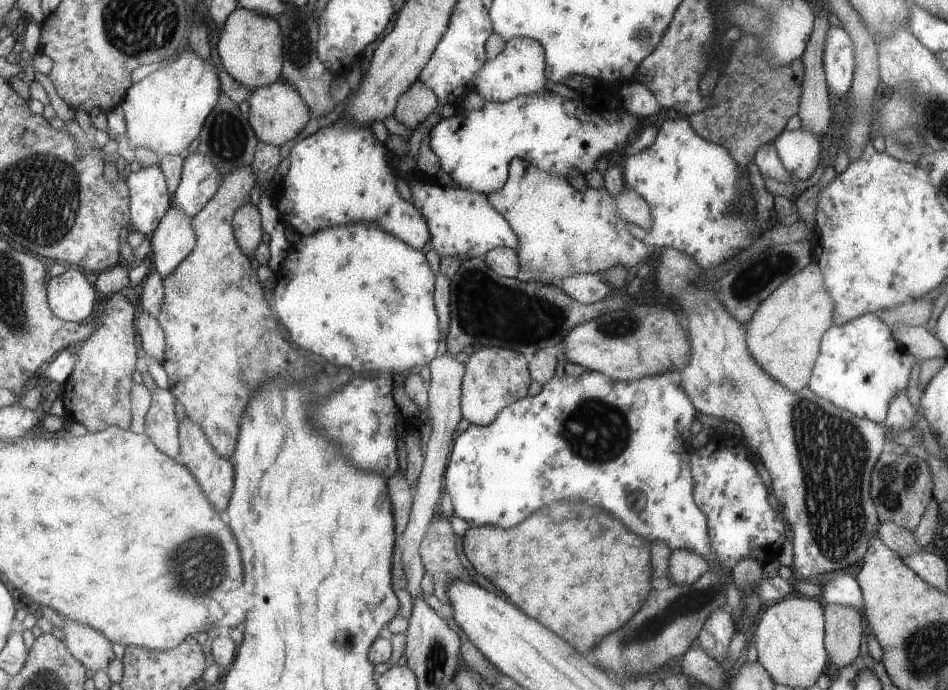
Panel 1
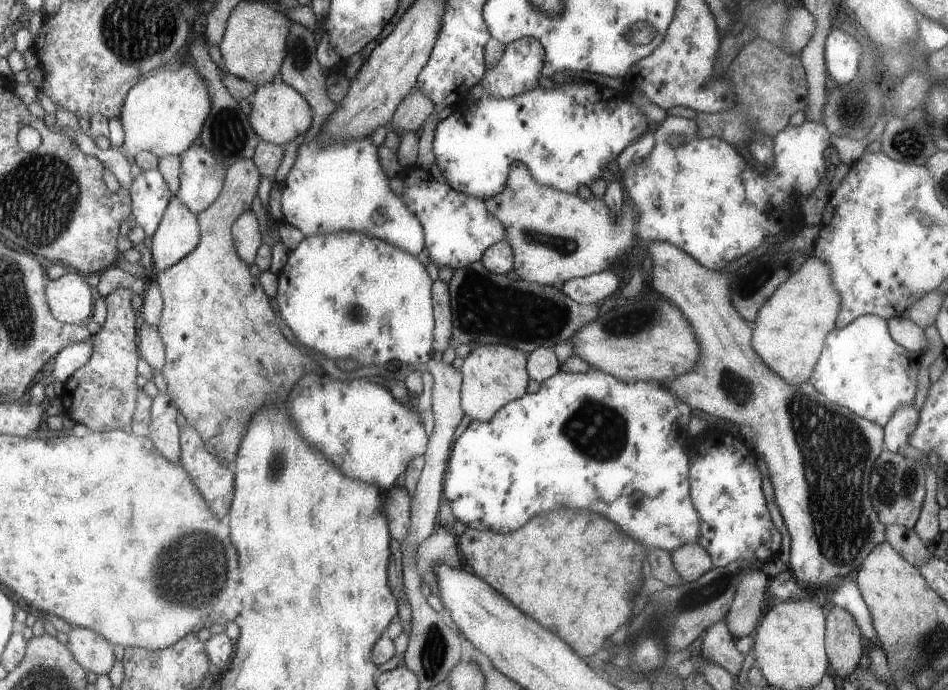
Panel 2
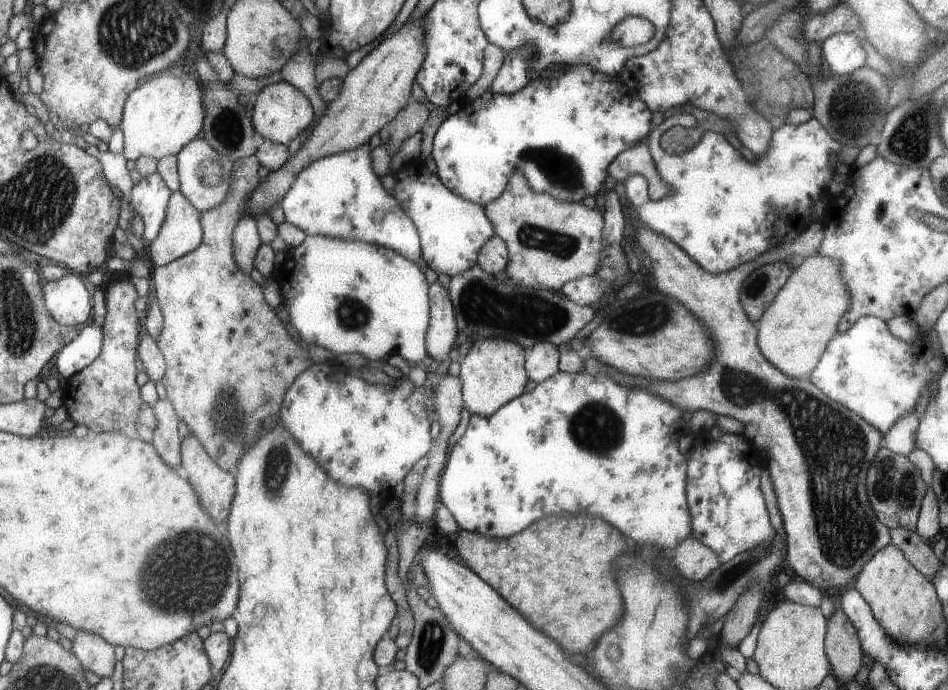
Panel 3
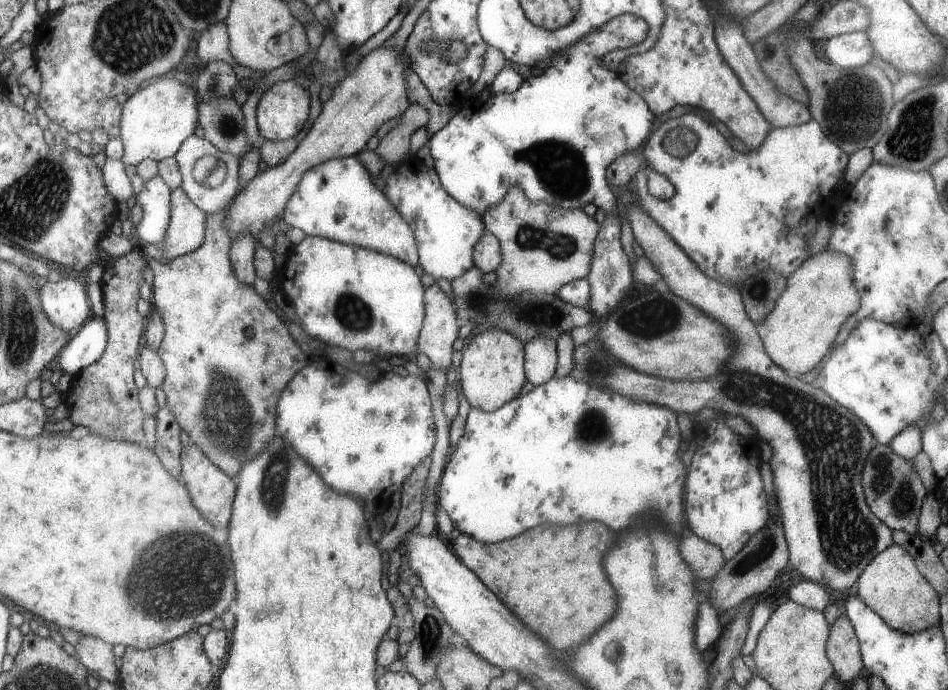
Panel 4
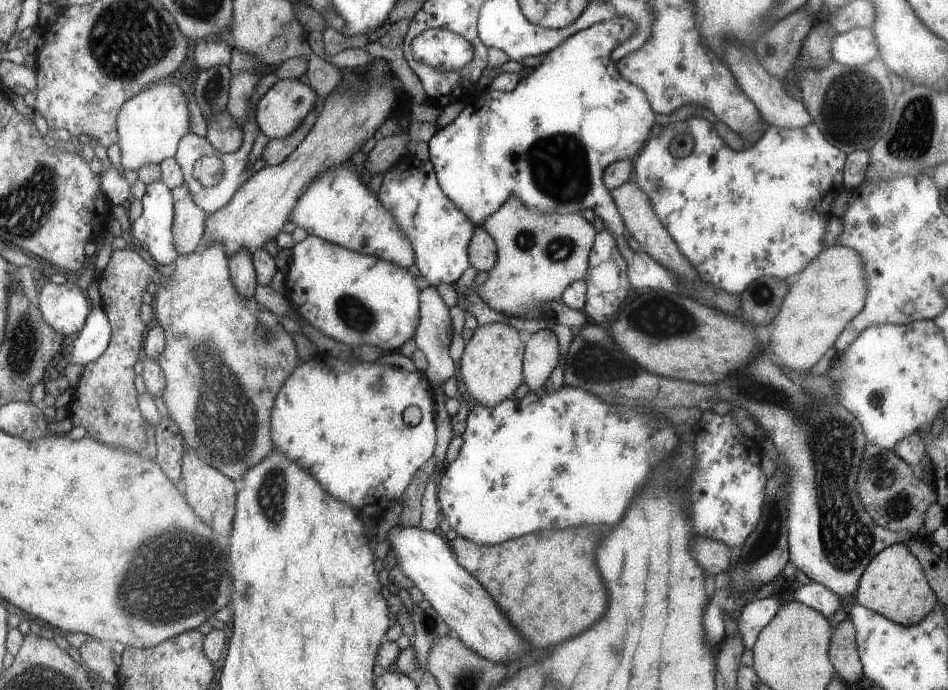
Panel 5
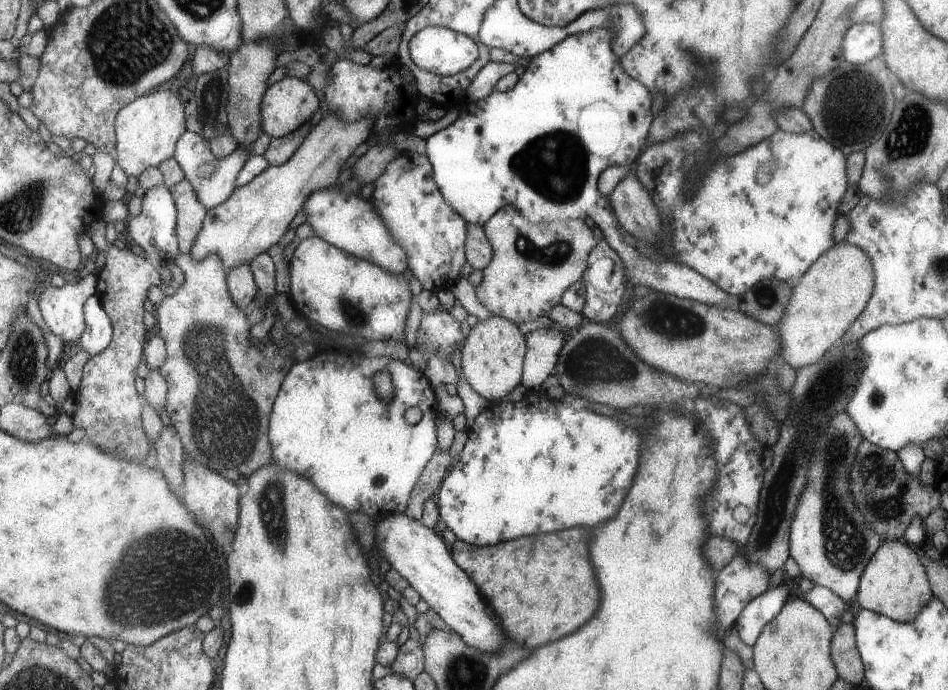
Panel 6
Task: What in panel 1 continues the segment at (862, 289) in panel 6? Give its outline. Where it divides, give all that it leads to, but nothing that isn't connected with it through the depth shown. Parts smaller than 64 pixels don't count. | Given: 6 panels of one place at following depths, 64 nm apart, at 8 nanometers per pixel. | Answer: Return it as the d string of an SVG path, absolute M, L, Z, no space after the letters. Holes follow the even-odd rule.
M814 261L782 282L745 323L746 346L763 371L795 393L808 386L823 333L833 324L834 300L826 290L821 268Z

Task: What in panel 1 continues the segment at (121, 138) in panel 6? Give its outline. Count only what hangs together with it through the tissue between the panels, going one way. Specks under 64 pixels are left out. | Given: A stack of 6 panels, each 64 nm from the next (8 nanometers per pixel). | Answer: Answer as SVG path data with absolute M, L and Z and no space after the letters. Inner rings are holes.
M183 49L167 66L145 76L127 89L123 101L125 137L130 148L147 148L157 156L178 155L197 138L219 98L218 73L213 64Z

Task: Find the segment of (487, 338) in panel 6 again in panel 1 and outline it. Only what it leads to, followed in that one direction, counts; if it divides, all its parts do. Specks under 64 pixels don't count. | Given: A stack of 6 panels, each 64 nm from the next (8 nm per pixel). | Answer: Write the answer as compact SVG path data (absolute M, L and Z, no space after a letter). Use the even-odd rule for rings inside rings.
M478 347L468 356L460 386L460 411L468 424L487 426L507 405L527 394L531 384L530 371L525 355L499 347Z

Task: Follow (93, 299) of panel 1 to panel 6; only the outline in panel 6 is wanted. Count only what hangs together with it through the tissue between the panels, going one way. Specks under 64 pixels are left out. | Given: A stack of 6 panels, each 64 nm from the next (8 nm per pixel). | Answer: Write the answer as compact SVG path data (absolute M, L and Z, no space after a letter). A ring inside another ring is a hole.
M84 272L77 283L62 287L50 285L39 295L40 312L49 329L59 336L62 342L80 342L86 332L85 306L89 297L96 294L97 286L97 275Z

